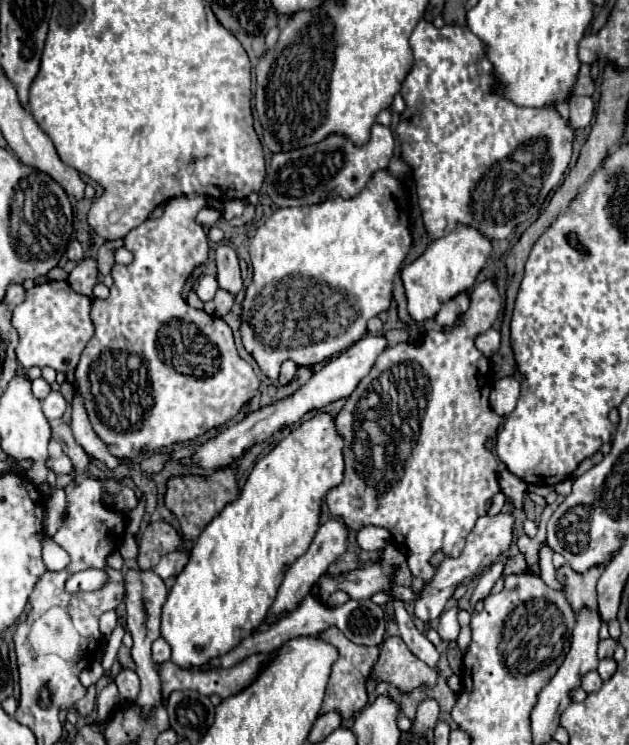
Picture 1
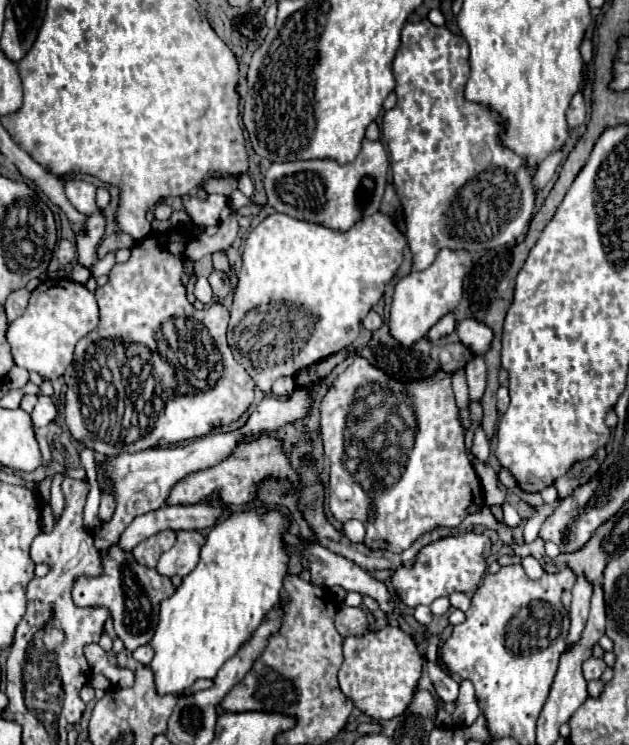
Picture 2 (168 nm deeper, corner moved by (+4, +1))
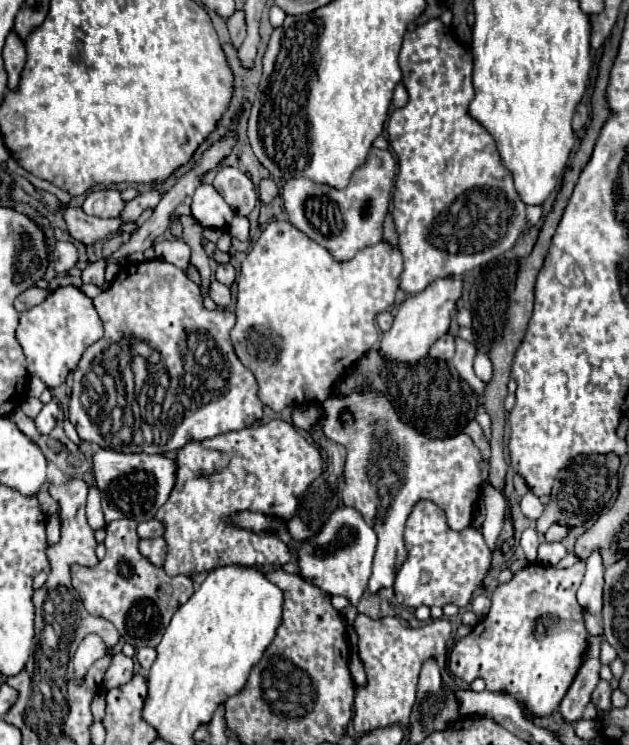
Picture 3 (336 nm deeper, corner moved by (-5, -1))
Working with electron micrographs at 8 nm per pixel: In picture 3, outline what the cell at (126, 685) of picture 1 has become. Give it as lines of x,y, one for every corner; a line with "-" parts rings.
90,634
86,636
78,650
74,652
74,680
82,680
88,672
88,668
98,660
102,658
104,654
108,652
106,644
102,642
102,638
98,638
96,634

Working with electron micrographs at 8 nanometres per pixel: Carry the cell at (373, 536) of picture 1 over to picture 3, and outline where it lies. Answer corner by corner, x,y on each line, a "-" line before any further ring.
348,506
334,510
334,514
330,514
330,518
322,524
322,530
314,534
314,538
308,538
306,542
302,542
302,546
298,548
300,576
306,582
322,588
324,592
344,596
350,602
350,606
342,610
342,618
346,626
352,626
358,614
356,604
364,594
370,578
374,548
376,548
374,530
362,520
362,516
354,508
348,508

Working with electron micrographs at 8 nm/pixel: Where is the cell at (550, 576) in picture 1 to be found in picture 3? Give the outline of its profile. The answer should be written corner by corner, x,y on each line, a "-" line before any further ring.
584,612
584,620
586,620
586,628
592,636
602,636
602,620
600,618
594,618
592,614

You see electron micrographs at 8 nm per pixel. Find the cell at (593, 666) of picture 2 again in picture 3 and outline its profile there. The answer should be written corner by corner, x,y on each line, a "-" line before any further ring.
600,680
600,682
598,682
598,686
596,686
596,690
592,692
592,704
596,706
596,710
598,710
598,712
602,712
602,714
604,714
604,712
612,710
610,694
612,694
610,684
608,684
606,680

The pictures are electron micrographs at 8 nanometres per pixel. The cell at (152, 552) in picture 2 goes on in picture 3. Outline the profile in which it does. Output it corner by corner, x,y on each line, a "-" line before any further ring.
152,538
152,540
142,540
140,542
140,552
156,566
162,566
164,564
164,558
166,558
166,552
168,552
168,546
166,546
166,540
164,538

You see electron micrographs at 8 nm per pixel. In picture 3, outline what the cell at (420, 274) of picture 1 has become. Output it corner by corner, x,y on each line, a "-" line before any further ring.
438,278
420,294
408,296
398,306
392,328
382,334
380,354
384,356
384,360
396,362
396,364
414,364
422,360
428,354
430,346
448,332
450,318
452,318
452,312
456,310
456,302
460,294
462,294
462,282
452,278

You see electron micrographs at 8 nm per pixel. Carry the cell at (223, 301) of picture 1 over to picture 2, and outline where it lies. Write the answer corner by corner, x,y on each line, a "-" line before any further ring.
213,272
209,276
209,284
213,288
213,294
217,300
223,300
229,292
231,292
231,284
229,284
229,278
223,274
223,272

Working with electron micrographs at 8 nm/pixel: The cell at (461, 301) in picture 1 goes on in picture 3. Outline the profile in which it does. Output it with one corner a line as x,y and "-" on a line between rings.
450,334
442,336
440,340
436,340
434,346
430,348
430,358
438,358
438,360
450,362
452,356
454,356
454,338

